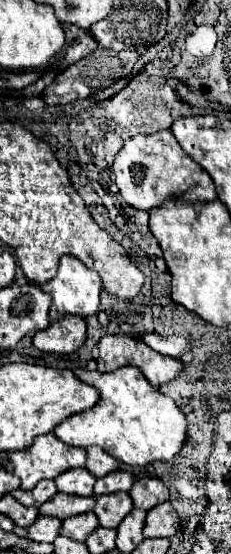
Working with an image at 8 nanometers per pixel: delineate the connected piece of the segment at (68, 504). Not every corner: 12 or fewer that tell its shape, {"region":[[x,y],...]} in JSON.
{"region":[[56,493],[40,515],[58,519],[92,511],[94,497]]}

